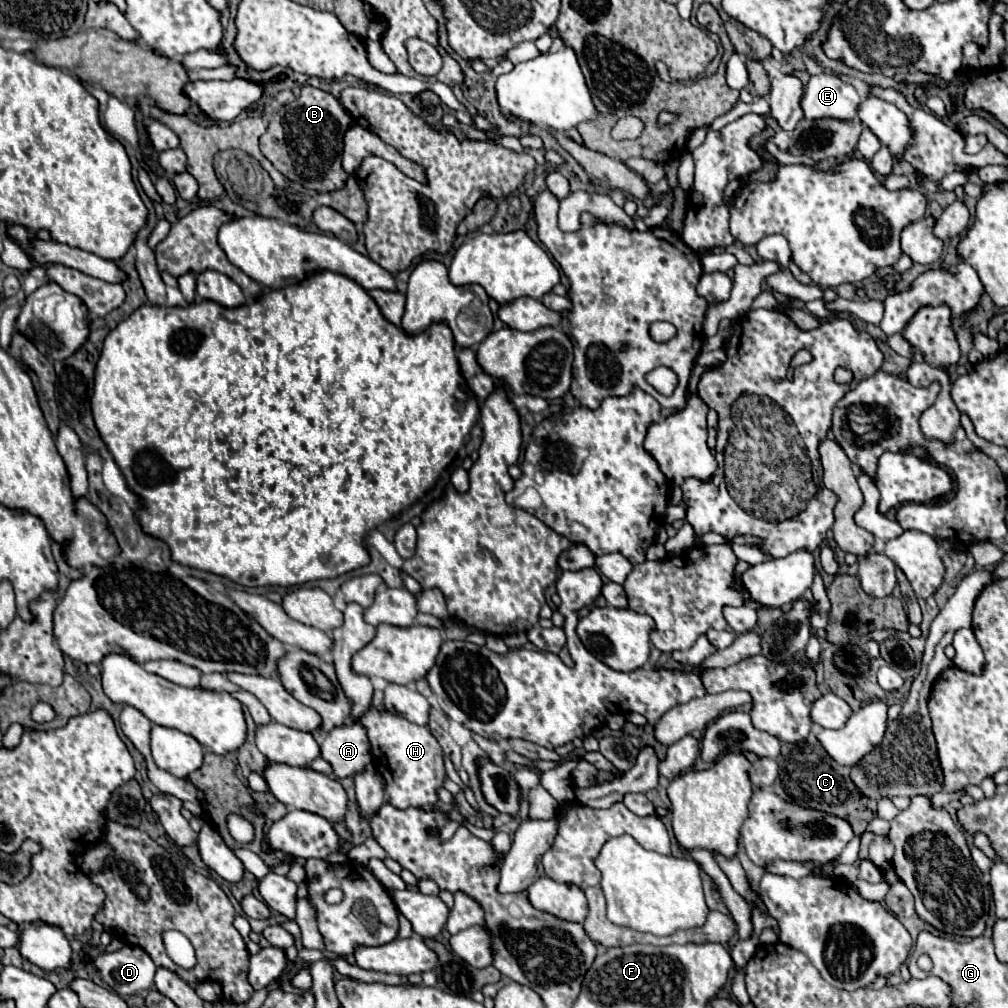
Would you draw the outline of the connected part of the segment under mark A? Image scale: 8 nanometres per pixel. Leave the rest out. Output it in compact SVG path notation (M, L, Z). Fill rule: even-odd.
M360 723L332 729L320 745L320 757L332 765L338 779L362 773L372 761L366 729Z

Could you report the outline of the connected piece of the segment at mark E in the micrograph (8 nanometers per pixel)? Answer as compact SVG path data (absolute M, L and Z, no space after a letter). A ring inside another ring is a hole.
M820 73L810 77L804 97L802 97L802 109L806 119L840 119L840 121L852 121L858 117L860 107L860 95L858 91L844 81L840 75L834 73Z

